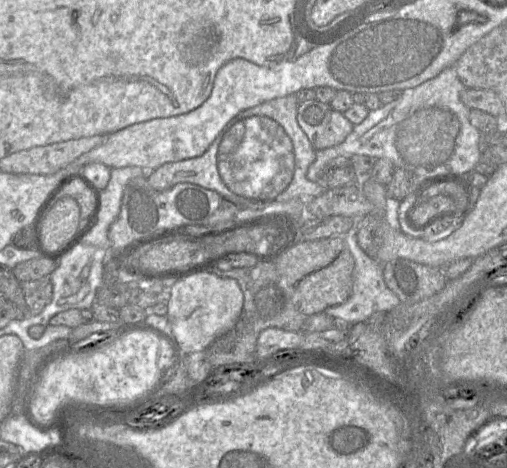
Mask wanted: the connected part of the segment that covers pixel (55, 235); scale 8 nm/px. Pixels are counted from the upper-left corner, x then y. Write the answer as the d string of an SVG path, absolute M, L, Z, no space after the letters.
M61 197L46 207L41 226L42 244L48 251L59 252L77 237L82 227L80 207L71 197Z

